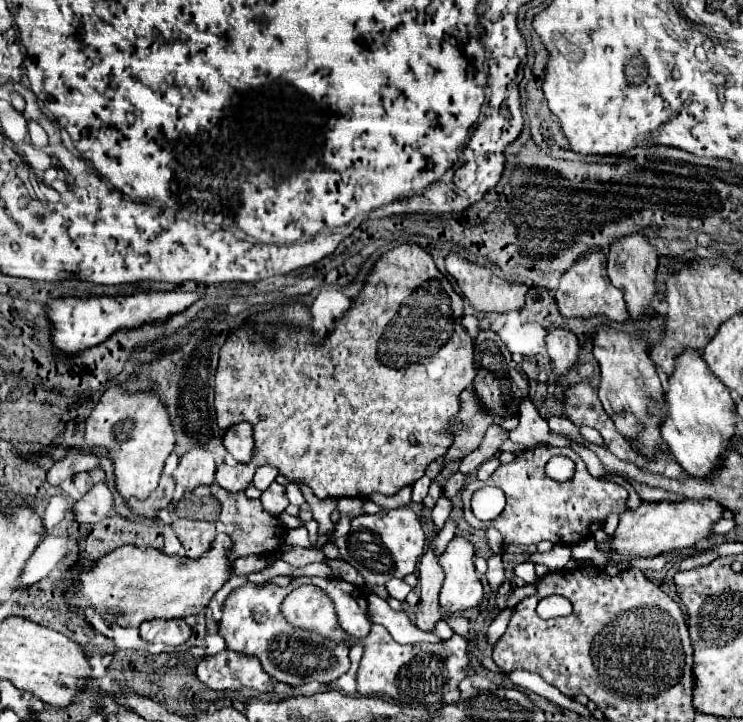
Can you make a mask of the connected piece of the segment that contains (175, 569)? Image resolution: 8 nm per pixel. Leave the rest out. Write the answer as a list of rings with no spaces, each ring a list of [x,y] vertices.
[[[217,535],[207,553],[199,559],[189,559],[167,555],[165,551],[153,547],[143,549],[137,545],[123,545],[101,557],[91,571],[81,573],[79,583],[67,591],[67,597],[71,597],[77,607],[91,603],[105,621],[121,627],[139,627],[143,621],[151,619],[199,615],[233,575],[229,547],[233,547],[229,535]]]

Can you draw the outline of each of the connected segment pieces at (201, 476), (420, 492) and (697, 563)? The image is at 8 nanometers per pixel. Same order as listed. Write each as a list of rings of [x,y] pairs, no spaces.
[[[205,447],[189,449],[173,471],[179,491],[191,491],[197,485],[211,485],[215,481],[215,459]]]
[[[423,477],[423,479],[419,479],[419,481],[415,481],[415,483],[413,483],[411,498],[413,502],[423,502],[425,495],[427,495],[427,489],[429,489],[429,483],[431,483],[431,479],[429,479],[429,477]]]
[[[701,553],[701,555],[695,555],[695,557],[685,557],[685,559],[681,559],[681,563],[679,563],[679,569],[681,569],[681,571],[697,569],[697,567],[701,567],[701,565],[707,565],[707,563],[711,563],[715,557],[717,557],[715,553]]]

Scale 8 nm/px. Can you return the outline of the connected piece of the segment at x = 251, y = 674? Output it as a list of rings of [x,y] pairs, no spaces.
[[[223,649],[213,657],[203,657],[197,665],[197,677],[209,689],[217,691],[237,691],[241,687],[273,691],[269,675],[263,671],[259,659],[253,659],[253,655],[237,655],[237,651],[229,649]]]

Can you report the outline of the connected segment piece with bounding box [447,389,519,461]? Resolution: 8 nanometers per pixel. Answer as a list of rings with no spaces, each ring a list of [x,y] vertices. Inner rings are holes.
[[[465,389],[461,393],[461,411],[455,419],[455,441],[447,453],[449,461],[461,459],[461,457],[469,455],[473,449],[477,449],[485,431],[493,423],[497,423],[505,429],[515,429],[519,423],[519,417],[507,415],[501,419],[493,419],[493,415],[485,415],[485,411],[481,411],[481,407],[477,407],[477,395],[473,395],[471,389]]]

